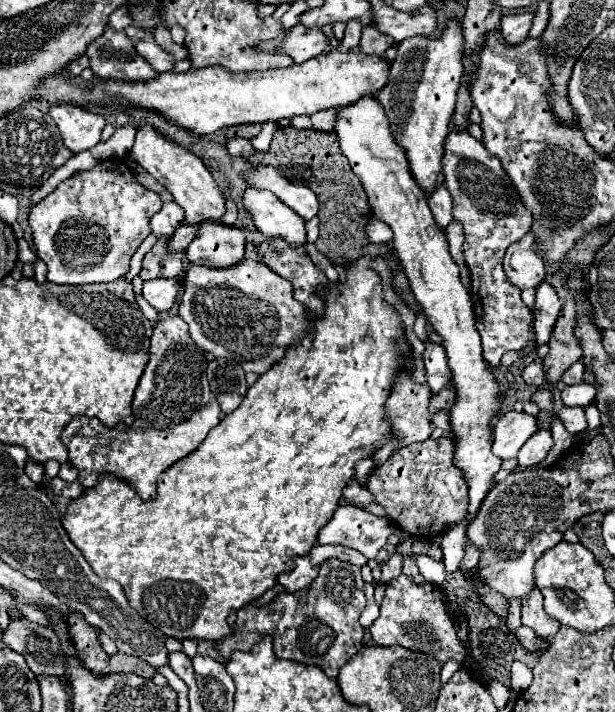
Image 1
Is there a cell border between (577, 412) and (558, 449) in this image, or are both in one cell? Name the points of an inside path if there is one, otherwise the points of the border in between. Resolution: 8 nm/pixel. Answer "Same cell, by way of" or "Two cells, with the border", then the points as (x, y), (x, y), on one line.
Two cells, with the border (558, 414), (560, 416), (560, 419), (563, 421), (563, 424), (566, 426), (568, 433), (574, 436)

